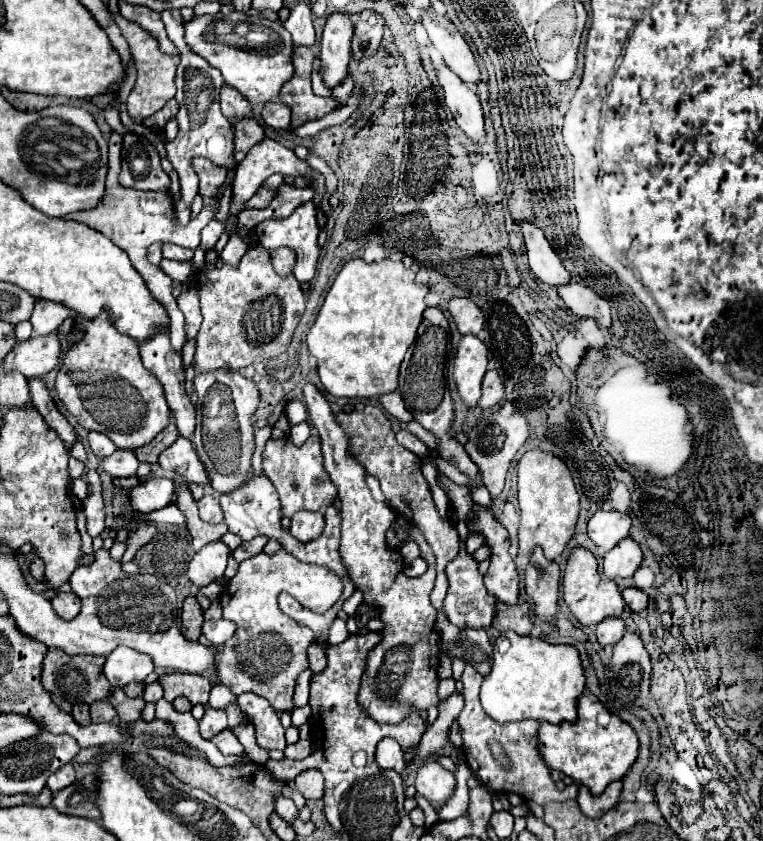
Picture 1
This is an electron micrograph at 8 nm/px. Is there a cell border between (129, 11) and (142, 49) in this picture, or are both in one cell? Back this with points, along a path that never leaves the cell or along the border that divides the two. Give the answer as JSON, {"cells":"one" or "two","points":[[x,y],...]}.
{"cells":"two","points":[[119,14],[124,19],[129,20],[129,22],[138,24],[143,30],[149,32],[155,38],[160,51],[164,52],[164,55],[180,55]]}

